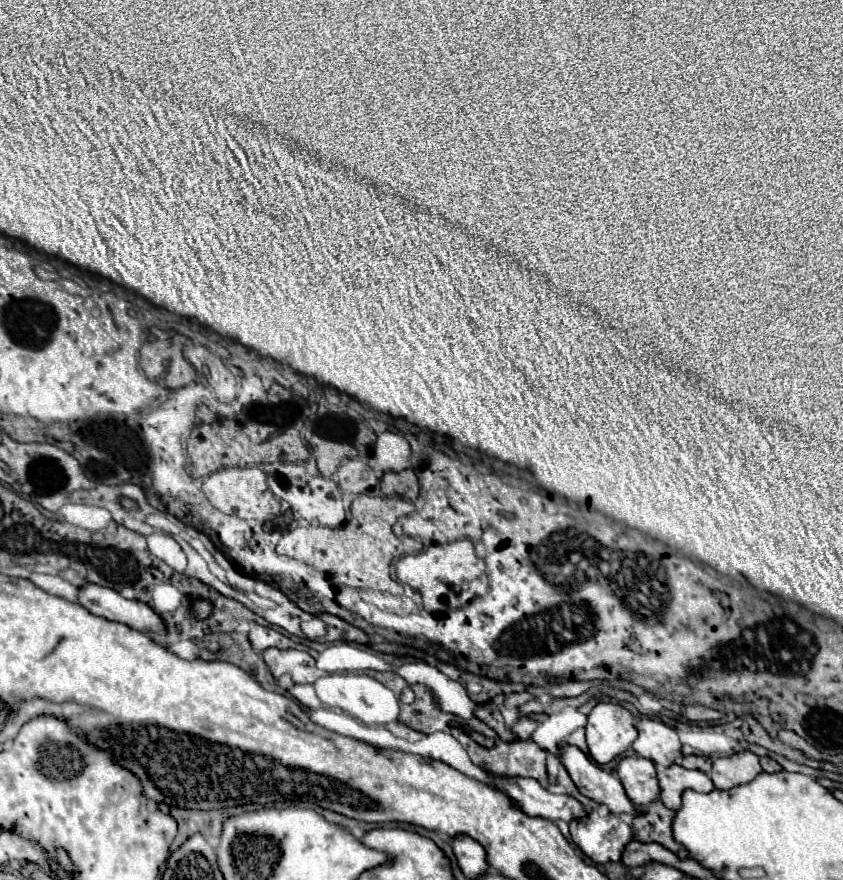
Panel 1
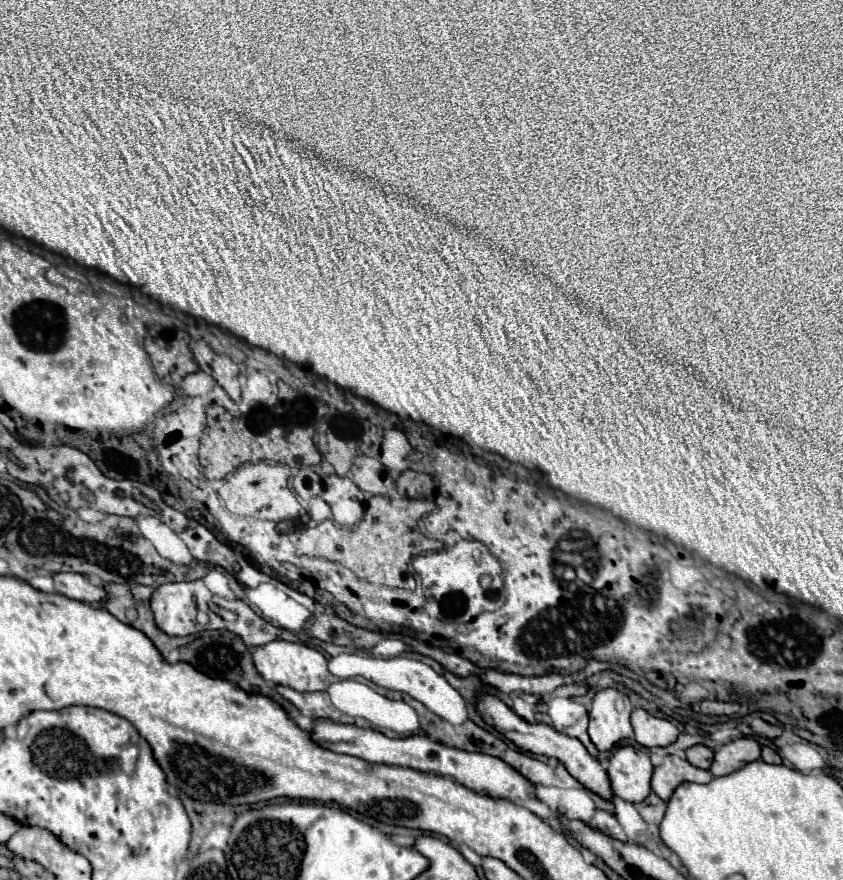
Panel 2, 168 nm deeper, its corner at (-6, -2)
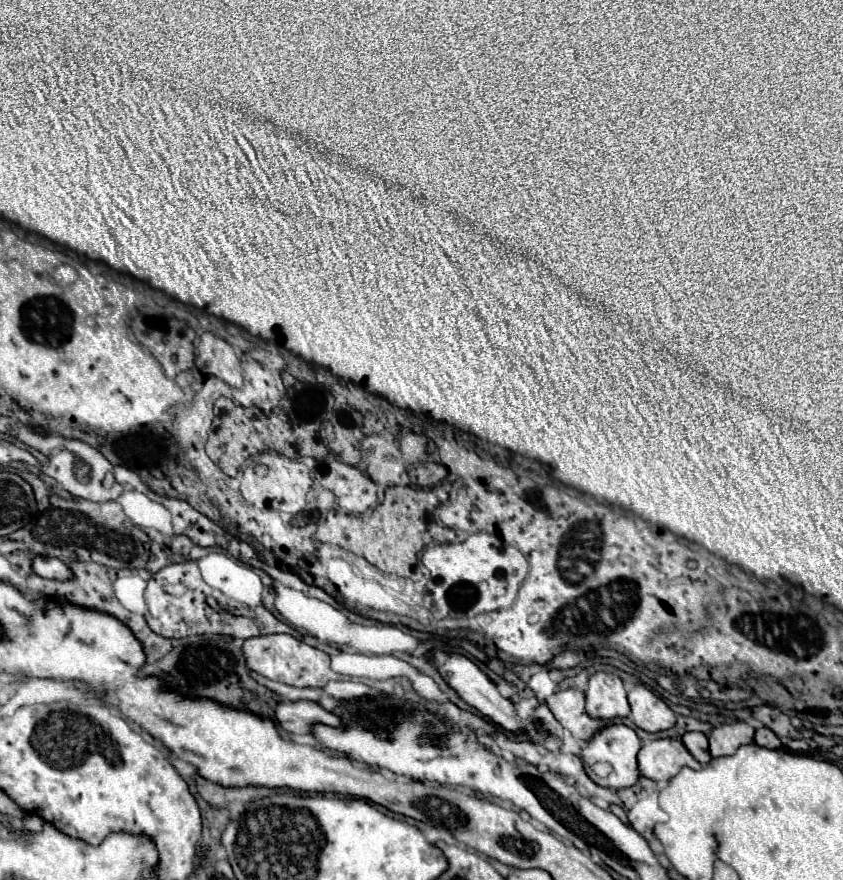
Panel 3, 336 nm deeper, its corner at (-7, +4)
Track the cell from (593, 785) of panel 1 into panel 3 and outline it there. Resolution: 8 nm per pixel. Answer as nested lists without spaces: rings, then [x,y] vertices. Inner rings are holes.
[[[435,650],[433,652],[433,664],[437,666],[437,670],[441,672],[441,676],[445,678],[445,682],[457,690],[457,694],[473,708],[477,708],[485,718],[493,720],[499,728],[507,730],[507,732],[513,732],[513,734],[529,734],[529,730],[523,726],[523,720],[519,718],[519,712],[517,708],[513,706],[511,700],[503,698],[497,690],[497,686],[479,670],[477,664],[473,664],[471,660],[467,660],[465,656],[459,656],[459,654],[447,654],[447,652],[441,652],[441,650]]]

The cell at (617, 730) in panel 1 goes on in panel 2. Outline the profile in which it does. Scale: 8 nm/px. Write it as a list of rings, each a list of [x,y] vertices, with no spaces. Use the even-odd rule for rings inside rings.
[[[604,688],[596,692],[590,708],[588,734],[598,750],[606,752],[632,736],[632,710],[630,698],[620,690]]]

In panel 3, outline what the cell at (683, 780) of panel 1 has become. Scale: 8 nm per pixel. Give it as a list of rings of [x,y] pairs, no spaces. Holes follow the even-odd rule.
[[[653,740],[639,750],[639,770],[645,778],[655,782],[669,782],[681,768],[699,770],[701,764],[689,754],[679,740]]]

